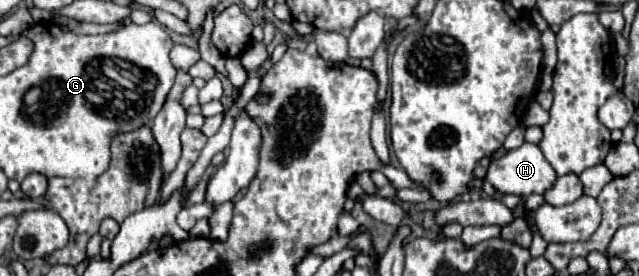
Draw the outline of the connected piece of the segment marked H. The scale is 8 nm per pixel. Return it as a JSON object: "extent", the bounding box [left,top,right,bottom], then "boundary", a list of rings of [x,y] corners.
{"extent":[485,143,557,195],"boundary":[[[523,143],[517,149],[507,151],[499,159],[491,161],[485,181],[491,183],[499,193],[523,195],[545,193],[557,179],[553,167],[543,157],[539,145]]]}

